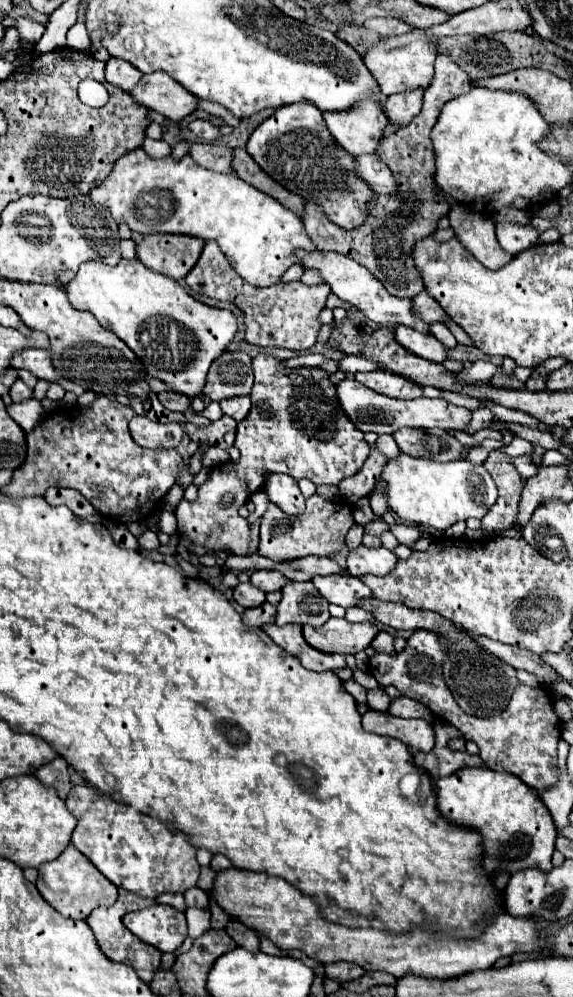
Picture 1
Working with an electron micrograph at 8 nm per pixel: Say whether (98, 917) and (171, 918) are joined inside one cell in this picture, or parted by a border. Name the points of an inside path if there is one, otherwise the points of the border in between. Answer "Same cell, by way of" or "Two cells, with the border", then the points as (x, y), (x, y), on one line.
Two cells, with the border (156, 904), (140, 911), (127, 913), (123, 917), (123, 923), (133, 935), (158, 949), (161, 955)

